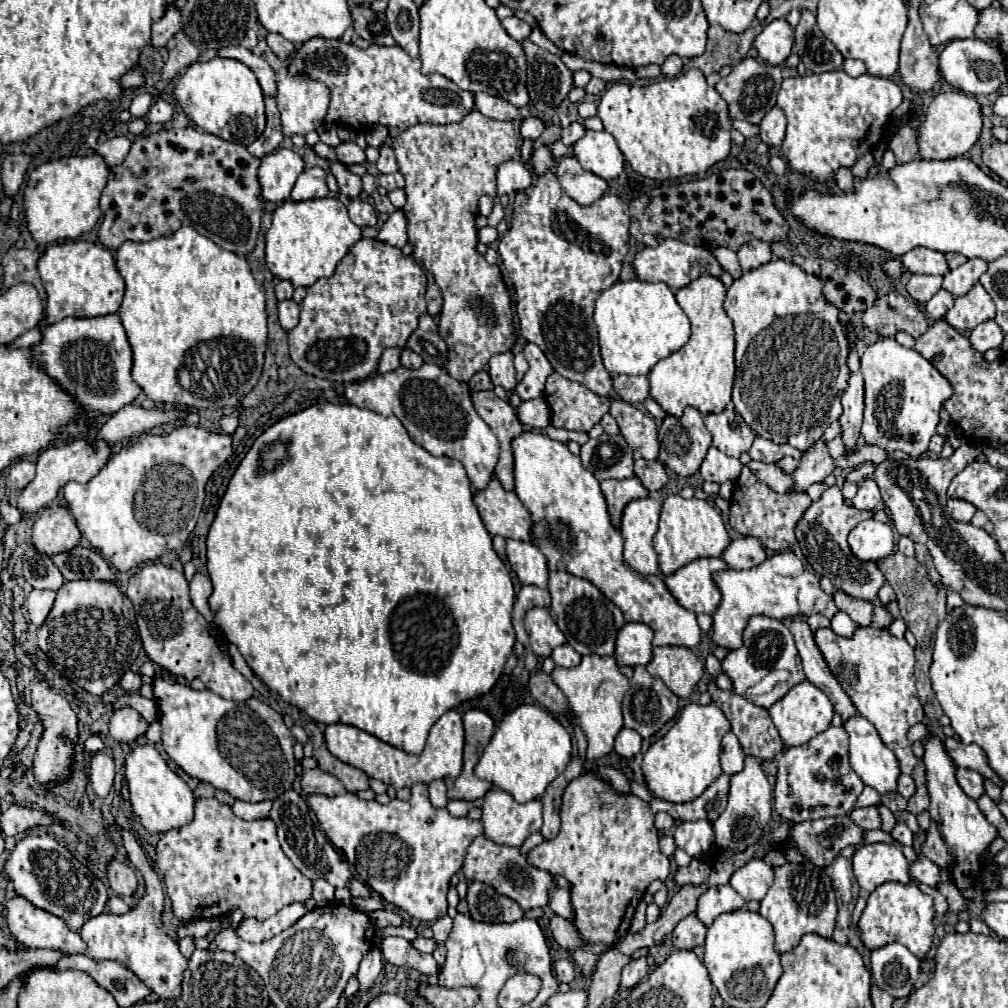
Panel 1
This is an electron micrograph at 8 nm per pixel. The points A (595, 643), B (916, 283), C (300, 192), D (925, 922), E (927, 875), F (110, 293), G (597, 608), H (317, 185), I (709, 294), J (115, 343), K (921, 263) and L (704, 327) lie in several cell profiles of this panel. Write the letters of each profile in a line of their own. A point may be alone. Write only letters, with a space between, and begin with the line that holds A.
A G
B
C H
D
E
F
I L
J
K

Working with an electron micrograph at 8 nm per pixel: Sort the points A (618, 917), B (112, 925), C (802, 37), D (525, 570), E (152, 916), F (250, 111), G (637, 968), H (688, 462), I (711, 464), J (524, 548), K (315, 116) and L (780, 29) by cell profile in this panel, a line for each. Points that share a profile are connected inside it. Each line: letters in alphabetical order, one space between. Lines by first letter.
A
B E
C
D J
F
G
H
I
K
L

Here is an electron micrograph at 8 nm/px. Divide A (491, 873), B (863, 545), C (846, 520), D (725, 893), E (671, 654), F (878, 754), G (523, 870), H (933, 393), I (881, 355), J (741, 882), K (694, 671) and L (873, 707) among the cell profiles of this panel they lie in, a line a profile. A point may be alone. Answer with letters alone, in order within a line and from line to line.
A G
B
C
D
E K
F
H I
J
L

